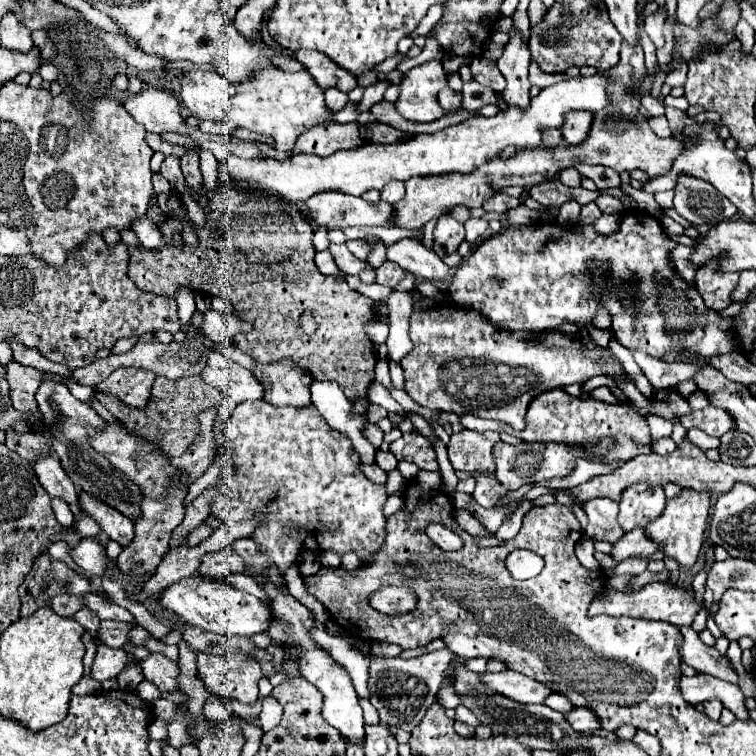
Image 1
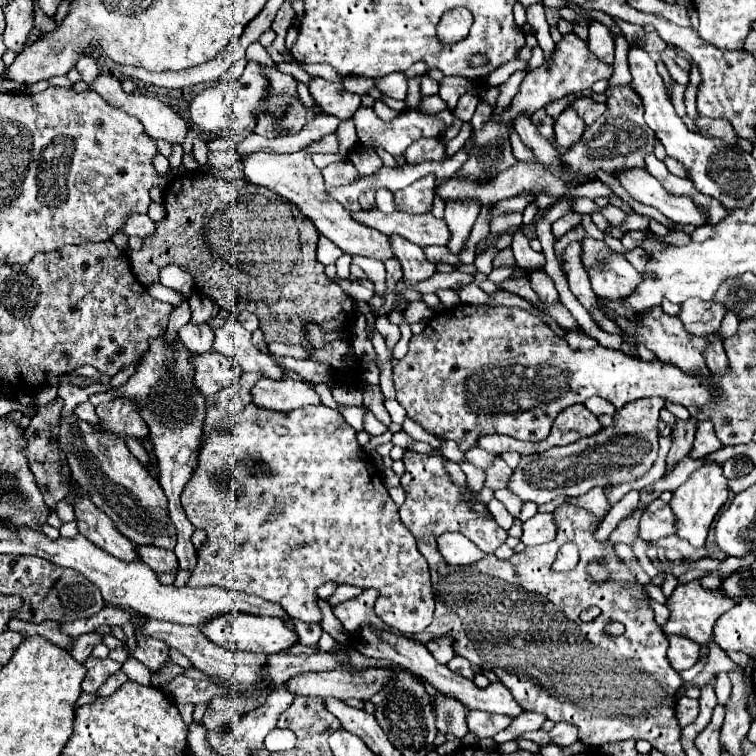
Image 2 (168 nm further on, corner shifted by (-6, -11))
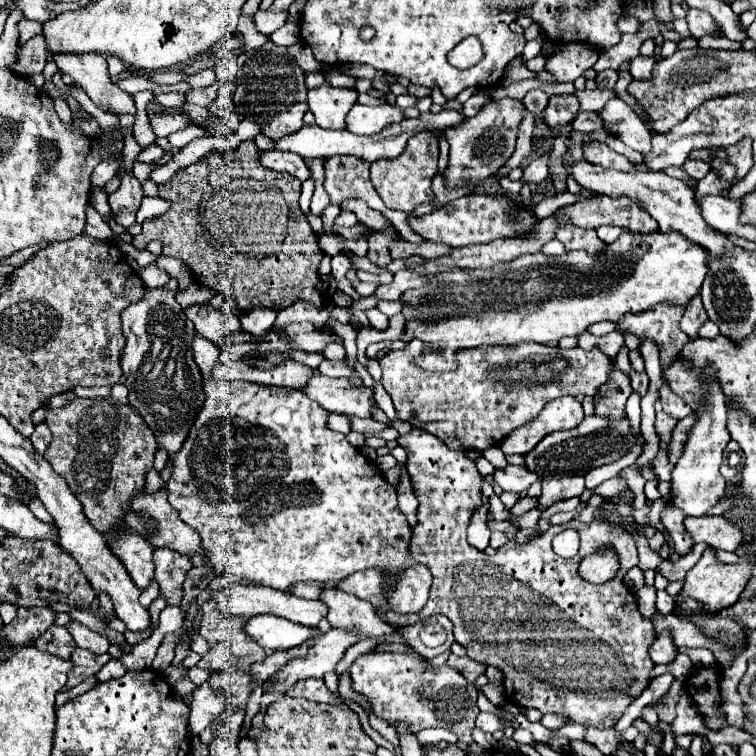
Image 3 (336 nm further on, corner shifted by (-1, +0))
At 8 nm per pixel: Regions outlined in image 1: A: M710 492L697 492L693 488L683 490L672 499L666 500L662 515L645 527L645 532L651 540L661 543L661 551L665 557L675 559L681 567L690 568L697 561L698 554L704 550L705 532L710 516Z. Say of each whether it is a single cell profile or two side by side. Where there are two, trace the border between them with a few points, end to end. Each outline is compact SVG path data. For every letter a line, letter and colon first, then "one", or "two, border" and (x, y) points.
A: one

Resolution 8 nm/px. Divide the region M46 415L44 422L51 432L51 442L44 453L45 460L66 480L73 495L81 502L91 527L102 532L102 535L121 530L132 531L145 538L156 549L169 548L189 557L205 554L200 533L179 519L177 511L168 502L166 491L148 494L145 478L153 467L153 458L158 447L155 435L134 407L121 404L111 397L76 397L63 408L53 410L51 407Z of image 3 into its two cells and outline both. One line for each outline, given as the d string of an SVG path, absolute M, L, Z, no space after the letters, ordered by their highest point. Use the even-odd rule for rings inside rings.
M76 397L63 408L53 410L51 407L46 415L44 422L51 432L51 442L44 453L45 460L66 480L73 495L81 502L91 527L102 532L102 535L126 531L125 515L130 512L133 499L147 490L145 478L153 467L158 449L152 430L134 407L121 404L111 397Z
M146 490L140 496L136 496L136 499L133 499L131 503L130 512L125 515L125 522L128 531L142 536L156 549L169 548L172 551L180 552L180 554L185 554L189 557L195 554L205 554L200 533L179 519L177 511L168 502L166 491L148 494Z

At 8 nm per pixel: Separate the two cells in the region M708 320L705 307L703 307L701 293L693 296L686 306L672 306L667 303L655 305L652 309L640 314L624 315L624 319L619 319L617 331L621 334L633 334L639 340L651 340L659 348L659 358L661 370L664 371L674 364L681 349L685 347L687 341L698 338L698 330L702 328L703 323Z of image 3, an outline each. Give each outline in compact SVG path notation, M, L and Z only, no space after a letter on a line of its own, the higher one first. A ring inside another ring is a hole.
M698 292L693 296L693 299L689 300L681 315L681 331L687 334L689 339L696 339L698 338L699 328L702 328L703 323L707 320L708 317L706 315L705 307L703 307L702 296L701 293Z
M667 303L655 305L640 314L624 315L619 319L617 331L621 334L633 334L639 340L651 340L659 348L661 370L674 364L681 349L685 347L689 336L681 331L680 320L685 306L672 306Z

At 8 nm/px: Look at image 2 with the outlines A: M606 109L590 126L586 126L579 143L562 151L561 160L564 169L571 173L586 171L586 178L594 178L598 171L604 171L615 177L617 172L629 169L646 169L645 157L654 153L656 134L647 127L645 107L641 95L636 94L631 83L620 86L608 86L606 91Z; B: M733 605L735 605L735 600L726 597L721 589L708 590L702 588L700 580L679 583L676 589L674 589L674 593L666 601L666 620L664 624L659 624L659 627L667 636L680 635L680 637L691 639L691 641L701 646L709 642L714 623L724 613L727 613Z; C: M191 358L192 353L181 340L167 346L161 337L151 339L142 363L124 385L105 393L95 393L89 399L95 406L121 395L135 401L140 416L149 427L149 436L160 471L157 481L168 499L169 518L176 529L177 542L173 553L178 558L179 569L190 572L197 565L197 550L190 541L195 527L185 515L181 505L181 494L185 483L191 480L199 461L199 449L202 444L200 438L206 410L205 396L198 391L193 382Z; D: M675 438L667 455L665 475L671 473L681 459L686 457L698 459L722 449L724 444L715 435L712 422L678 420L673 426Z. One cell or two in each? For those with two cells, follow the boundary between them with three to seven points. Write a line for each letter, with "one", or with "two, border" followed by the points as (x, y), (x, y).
A: one
B: one
C: one
D: two, border (696, 423), (693, 444), (689, 455)

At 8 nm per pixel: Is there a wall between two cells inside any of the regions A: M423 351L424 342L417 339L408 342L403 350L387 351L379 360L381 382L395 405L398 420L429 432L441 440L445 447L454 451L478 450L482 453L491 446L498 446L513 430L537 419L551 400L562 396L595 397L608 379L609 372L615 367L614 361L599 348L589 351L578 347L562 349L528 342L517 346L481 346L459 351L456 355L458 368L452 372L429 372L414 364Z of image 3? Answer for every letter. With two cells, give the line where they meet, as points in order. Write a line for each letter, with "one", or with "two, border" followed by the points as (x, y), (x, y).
A: one

